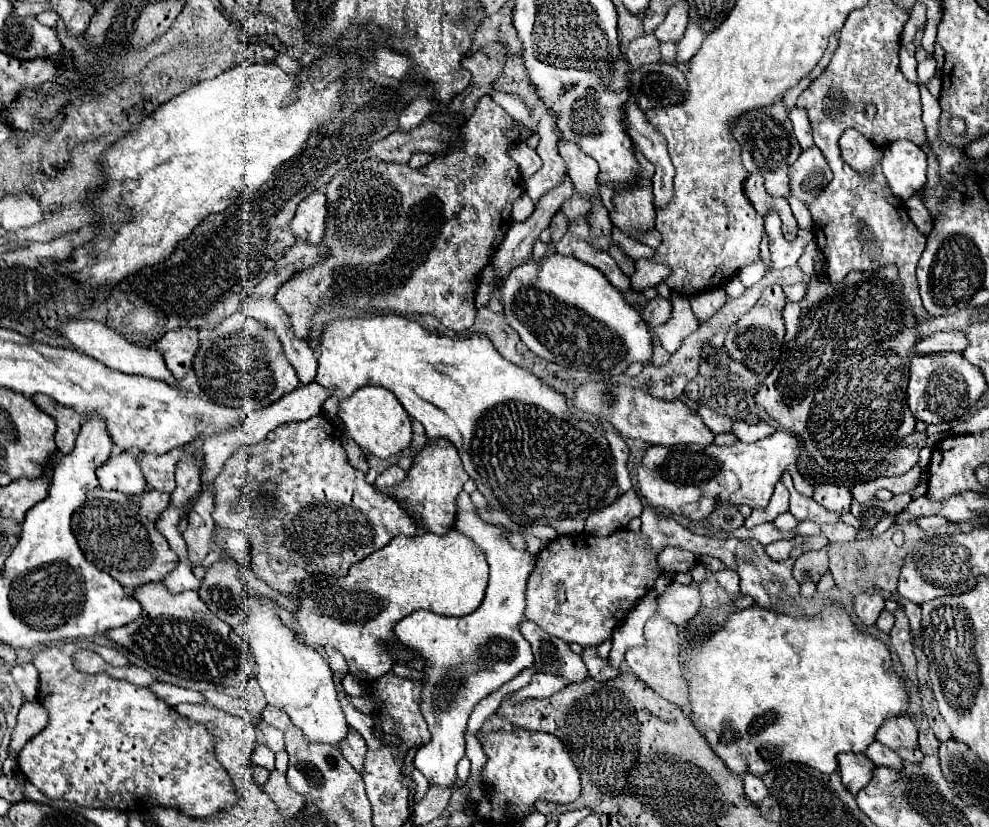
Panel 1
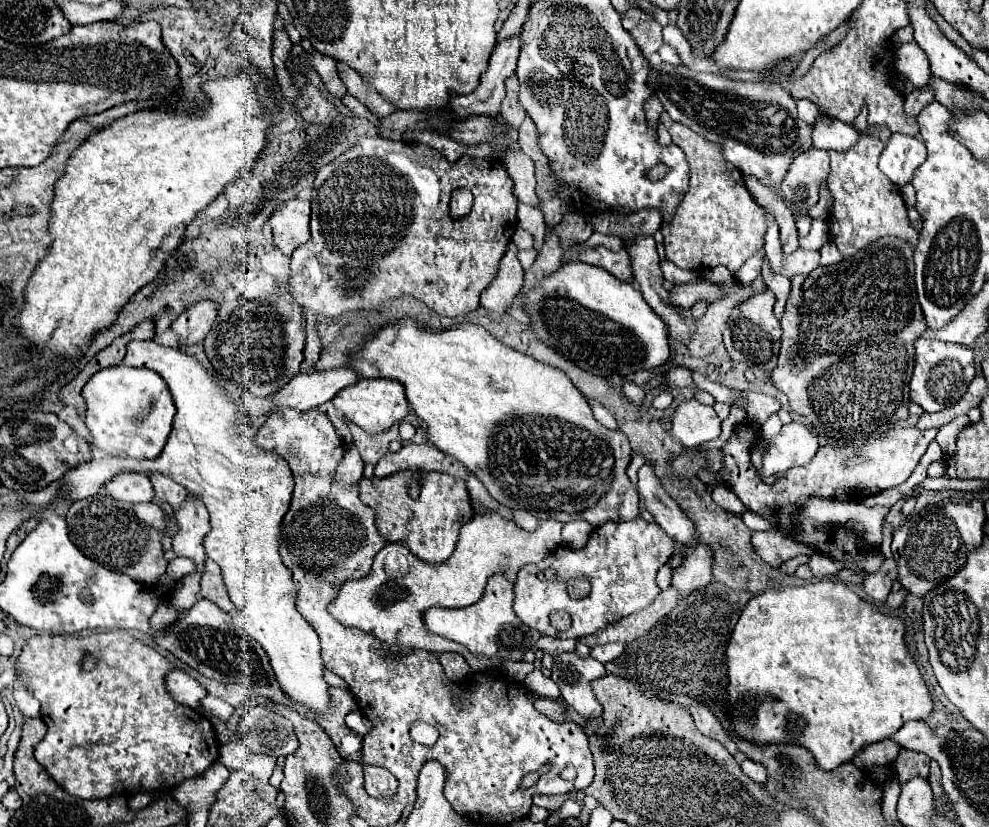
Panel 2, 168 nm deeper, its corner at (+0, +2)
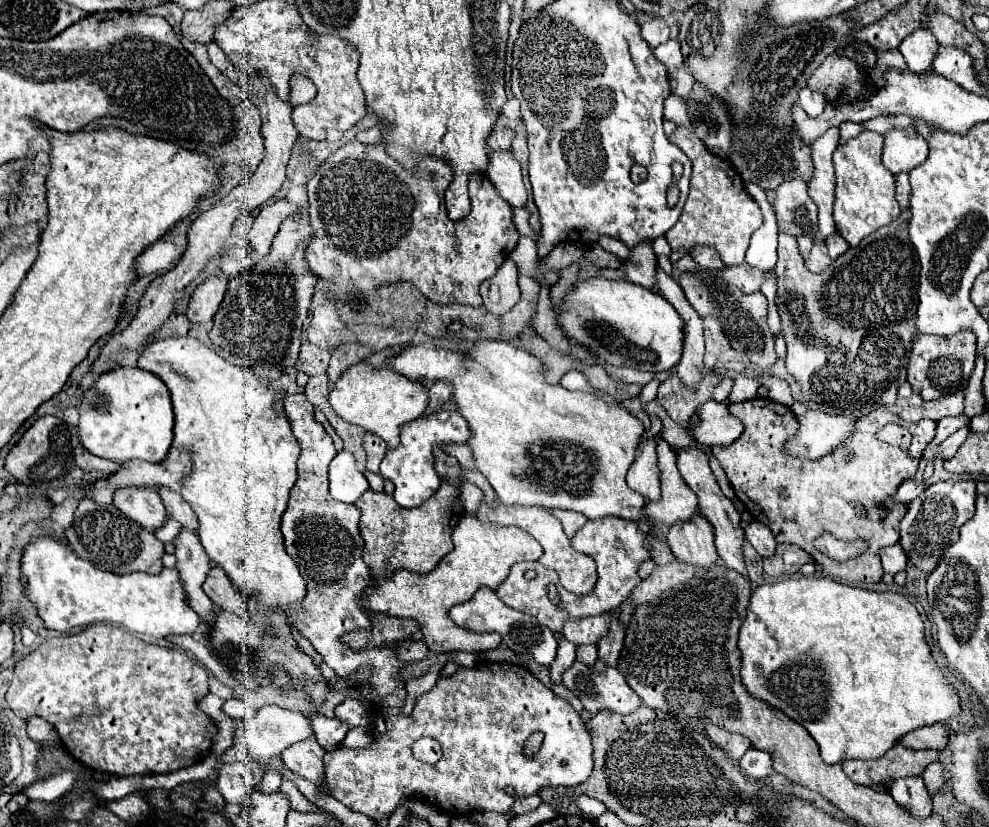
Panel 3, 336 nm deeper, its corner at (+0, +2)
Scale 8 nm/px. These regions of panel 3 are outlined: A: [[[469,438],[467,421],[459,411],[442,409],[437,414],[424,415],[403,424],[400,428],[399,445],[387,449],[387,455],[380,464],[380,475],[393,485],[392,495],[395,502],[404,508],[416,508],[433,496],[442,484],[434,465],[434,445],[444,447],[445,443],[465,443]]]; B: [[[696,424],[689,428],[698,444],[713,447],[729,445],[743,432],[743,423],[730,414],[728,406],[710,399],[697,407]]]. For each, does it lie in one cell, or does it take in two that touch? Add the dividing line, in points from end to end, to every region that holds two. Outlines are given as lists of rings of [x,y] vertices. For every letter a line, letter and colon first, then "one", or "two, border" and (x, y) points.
A: one
B: one

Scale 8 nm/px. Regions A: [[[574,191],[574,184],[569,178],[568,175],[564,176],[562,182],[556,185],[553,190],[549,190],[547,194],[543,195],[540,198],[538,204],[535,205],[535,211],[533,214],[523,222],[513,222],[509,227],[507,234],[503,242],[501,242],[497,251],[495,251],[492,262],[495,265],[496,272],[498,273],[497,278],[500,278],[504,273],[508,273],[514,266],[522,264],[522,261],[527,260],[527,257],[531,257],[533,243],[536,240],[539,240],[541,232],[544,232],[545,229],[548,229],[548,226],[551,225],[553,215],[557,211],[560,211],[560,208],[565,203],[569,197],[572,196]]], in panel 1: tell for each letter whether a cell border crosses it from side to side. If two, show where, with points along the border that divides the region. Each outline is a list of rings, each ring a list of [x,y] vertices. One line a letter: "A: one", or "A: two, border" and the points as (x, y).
A: one

